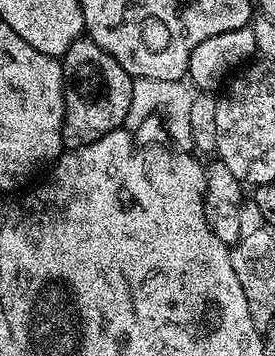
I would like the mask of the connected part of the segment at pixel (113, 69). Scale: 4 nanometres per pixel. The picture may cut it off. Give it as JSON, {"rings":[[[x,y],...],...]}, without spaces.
{"rings":[[[83,36],[61,55],[61,60],[67,63],[63,69],[63,145],[67,150],[76,150],[124,125],[126,113],[129,112],[133,79],[123,72],[121,64],[117,64],[113,56],[99,54],[98,44]]]}

